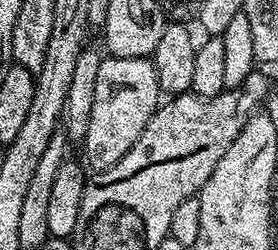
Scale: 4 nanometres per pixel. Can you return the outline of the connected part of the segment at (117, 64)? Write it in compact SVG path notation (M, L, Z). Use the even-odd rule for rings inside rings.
M104 57L98 68L90 125L82 142L83 162L87 170L99 173L118 165L118 161L122 161L122 157L130 153L138 137L142 137L161 102L162 92L151 58Z

